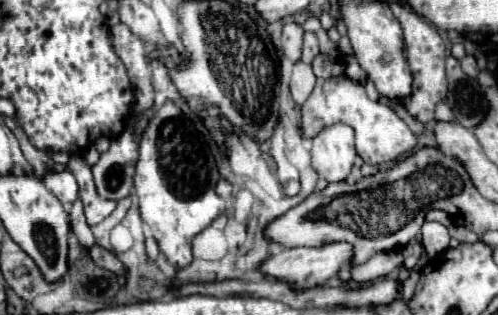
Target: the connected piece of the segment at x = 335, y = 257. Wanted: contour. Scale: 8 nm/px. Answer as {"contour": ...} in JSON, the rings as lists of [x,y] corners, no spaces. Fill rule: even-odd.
{"contour":[[[329,242],[317,248],[287,248],[283,252],[273,254],[271,258],[267,258],[263,262],[263,266],[259,268],[263,274],[267,276],[275,276],[277,280],[289,282],[297,288],[313,288],[323,284],[325,280],[329,280],[331,276],[335,276],[343,266],[347,266],[353,258],[353,246],[349,242]]]}

